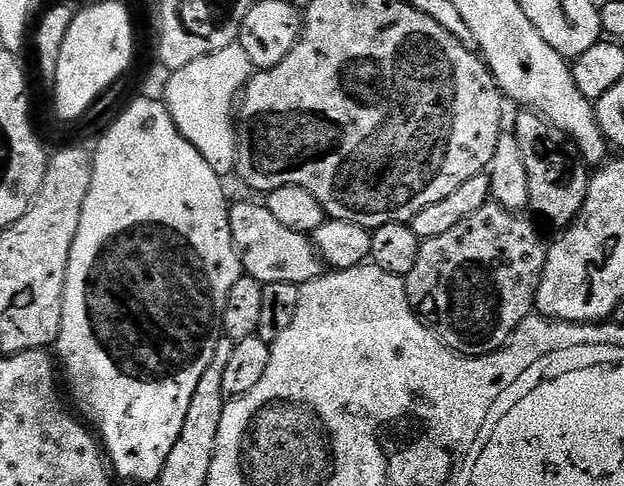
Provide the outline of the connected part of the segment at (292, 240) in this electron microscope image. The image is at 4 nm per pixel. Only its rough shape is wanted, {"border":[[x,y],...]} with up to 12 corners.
{"border":[[234,201],[243,274],[261,285],[323,276],[307,234],[265,204]]}

